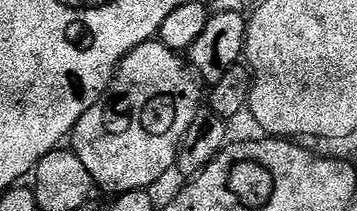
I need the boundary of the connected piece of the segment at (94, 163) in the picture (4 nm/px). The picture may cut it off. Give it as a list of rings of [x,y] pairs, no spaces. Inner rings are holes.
[[[150,39],[139,44],[133,52],[128,52],[116,67],[116,77],[106,95],[93,108],[86,110],[86,114],[82,114],[70,137],[71,151],[82,158],[82,166],[90,170],[93,185],[97,189],[105,188],[111,194],[142,192],[151,189],[151,184],[158,183],[168,171],[171,173],[176,167],[182,138],[202,107],[200,88],[201,81],[187,59],[161,44],[159,39]]]

